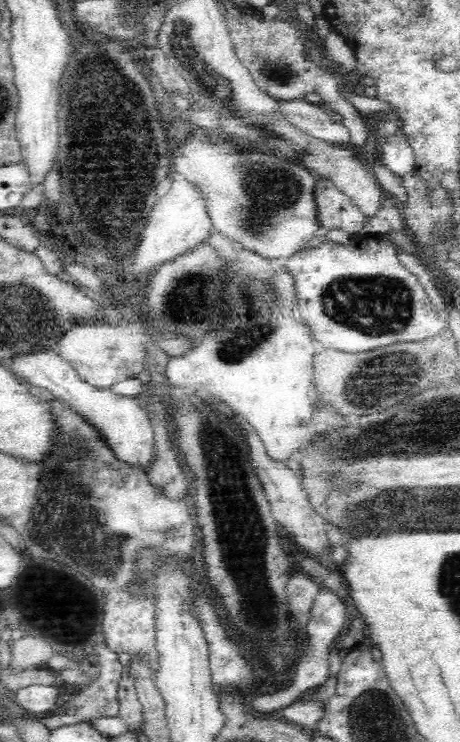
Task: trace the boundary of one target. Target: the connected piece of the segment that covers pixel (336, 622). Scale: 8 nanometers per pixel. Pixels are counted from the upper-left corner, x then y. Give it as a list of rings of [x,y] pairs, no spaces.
[[[320,589],[314,602],[312,602],[308,620],[304,622],[304,638],[300,650],[298,668],[292,685],[284,691],[279,690],[274,694],[258,696],[256,700],[252,702],[252,708],[264,713],[284,709],[285,707],[291,706],[294,702],[297,702],[306,692],[316,690],[317,686],[320,686],[326,681],[330,674],[328,662],[330,647],[336,642],[336,638],[342,634],[347,618],[348,611],[345,602],[330,589]]]

